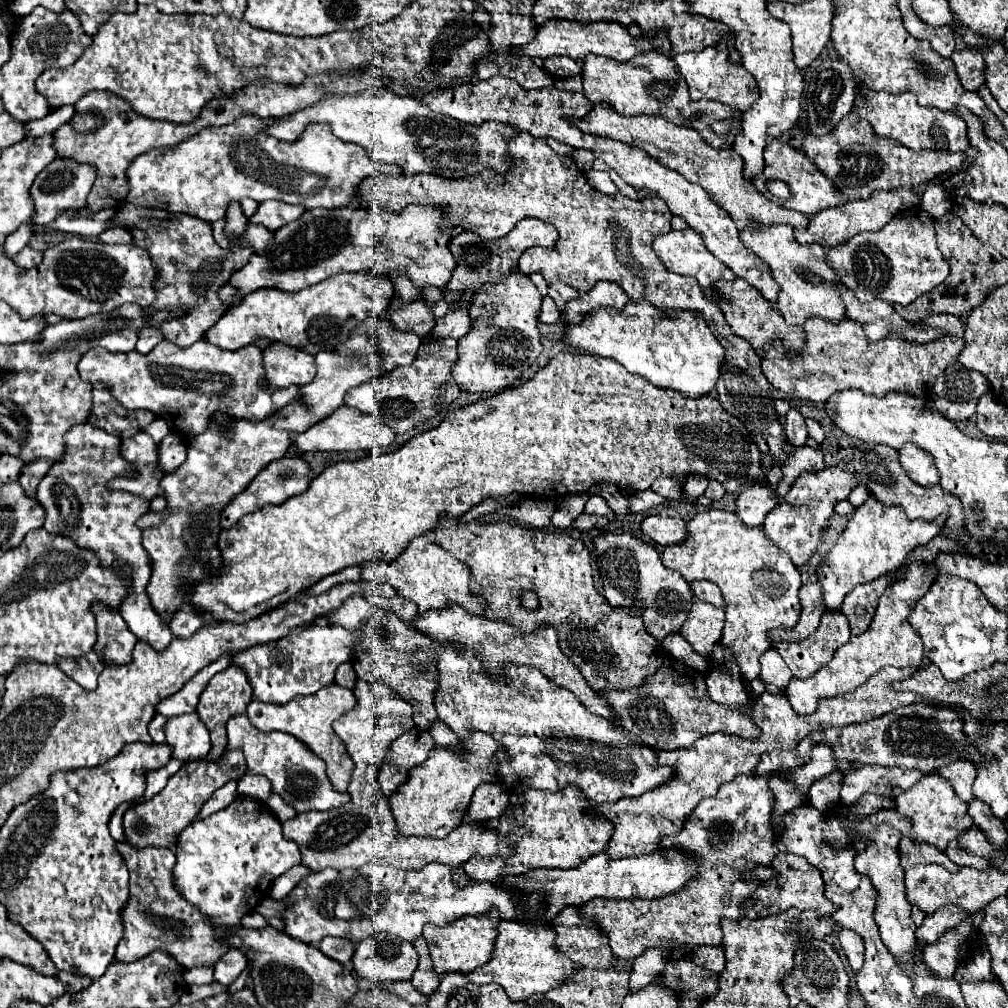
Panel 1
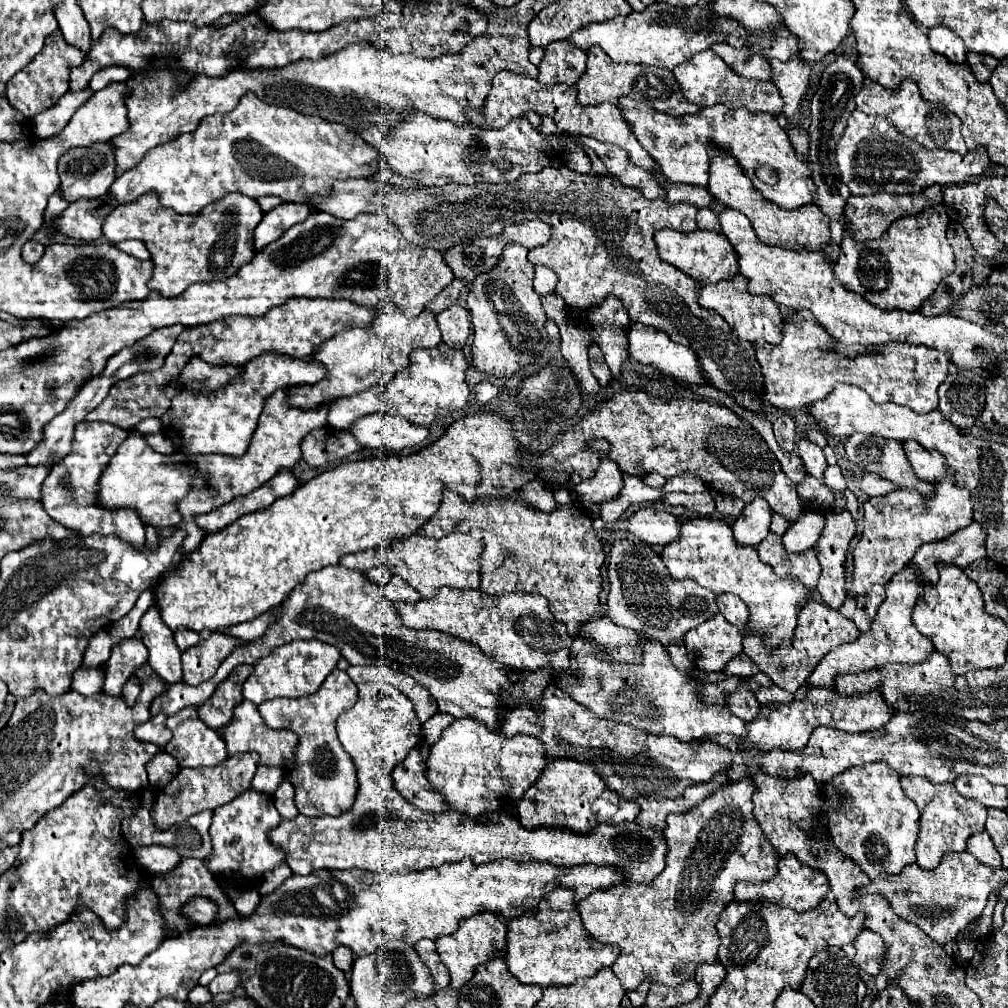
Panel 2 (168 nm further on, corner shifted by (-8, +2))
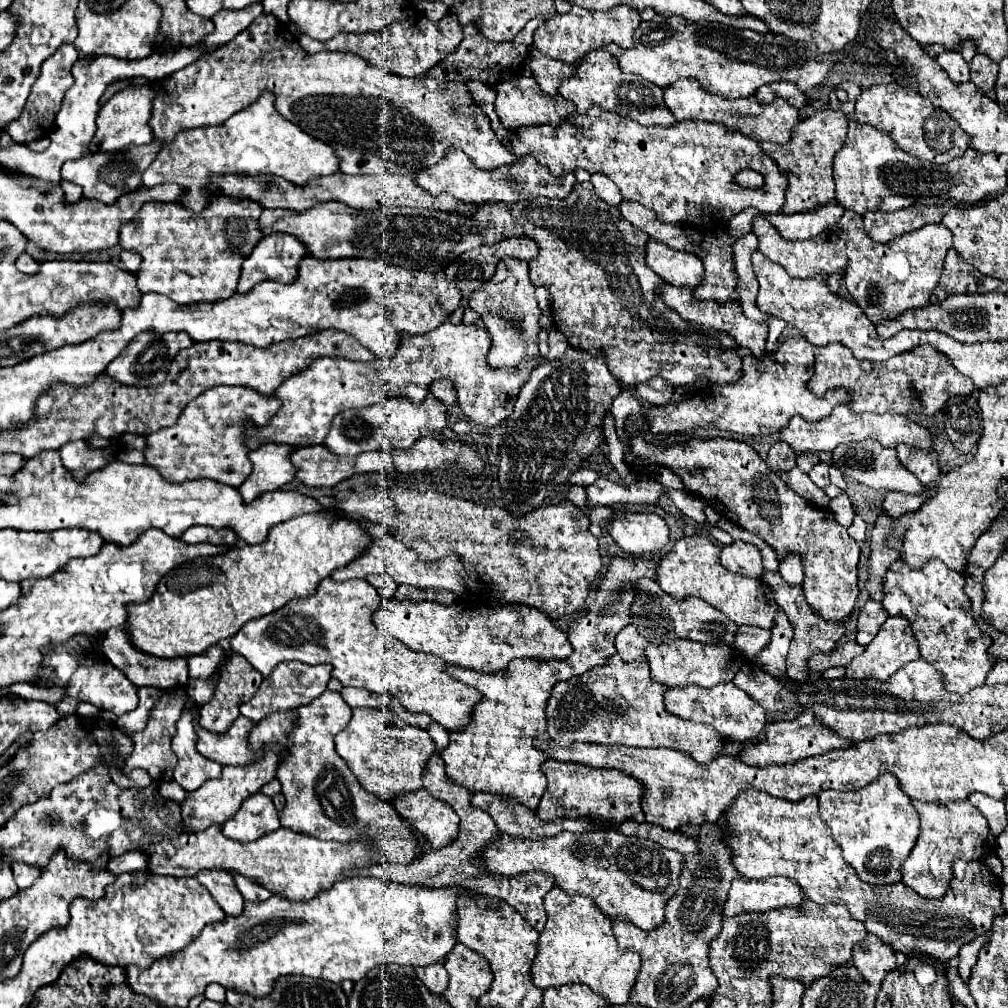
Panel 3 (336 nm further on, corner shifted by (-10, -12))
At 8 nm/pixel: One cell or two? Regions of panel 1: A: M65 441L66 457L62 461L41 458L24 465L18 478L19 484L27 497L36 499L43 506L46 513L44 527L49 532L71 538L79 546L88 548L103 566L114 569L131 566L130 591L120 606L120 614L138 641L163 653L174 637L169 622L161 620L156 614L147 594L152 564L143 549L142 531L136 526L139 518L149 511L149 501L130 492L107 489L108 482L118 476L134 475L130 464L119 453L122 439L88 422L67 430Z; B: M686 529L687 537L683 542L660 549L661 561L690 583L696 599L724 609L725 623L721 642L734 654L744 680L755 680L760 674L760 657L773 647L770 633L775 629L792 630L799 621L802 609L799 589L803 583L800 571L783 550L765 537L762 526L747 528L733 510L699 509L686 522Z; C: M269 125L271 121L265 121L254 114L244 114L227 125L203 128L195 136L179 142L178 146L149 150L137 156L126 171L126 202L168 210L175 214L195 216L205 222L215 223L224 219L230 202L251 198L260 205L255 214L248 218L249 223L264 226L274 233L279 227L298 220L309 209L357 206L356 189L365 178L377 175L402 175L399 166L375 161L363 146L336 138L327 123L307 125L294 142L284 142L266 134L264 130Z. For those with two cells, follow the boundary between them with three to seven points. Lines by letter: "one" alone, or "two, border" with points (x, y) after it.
A: two, border (54, 463), (48, 468), (36, 486), (35, 498)
B: two, border (690, 583), (703, 579), (712, 581), (722, 593), (725, 603), (724, 608)
C: two, border (260, 203), (265, 200), (279, 200), (302, 205), (306, 209)

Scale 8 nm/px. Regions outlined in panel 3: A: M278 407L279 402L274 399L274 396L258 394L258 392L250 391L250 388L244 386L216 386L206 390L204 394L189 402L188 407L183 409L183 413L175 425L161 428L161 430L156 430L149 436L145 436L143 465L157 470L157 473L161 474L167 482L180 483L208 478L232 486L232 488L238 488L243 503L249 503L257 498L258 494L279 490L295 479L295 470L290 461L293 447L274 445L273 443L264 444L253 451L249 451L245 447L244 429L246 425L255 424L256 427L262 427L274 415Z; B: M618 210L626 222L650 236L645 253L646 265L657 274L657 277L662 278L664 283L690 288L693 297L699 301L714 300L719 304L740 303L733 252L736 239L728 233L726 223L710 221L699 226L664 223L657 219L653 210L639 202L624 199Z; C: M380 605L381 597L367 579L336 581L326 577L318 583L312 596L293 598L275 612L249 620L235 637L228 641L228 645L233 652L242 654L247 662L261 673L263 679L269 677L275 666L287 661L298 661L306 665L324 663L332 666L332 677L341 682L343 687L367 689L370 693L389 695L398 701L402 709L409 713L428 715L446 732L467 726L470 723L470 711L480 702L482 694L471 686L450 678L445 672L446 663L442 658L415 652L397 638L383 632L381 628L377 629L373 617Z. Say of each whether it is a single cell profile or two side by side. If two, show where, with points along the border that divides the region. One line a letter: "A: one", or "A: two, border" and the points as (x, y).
A: two, border (249, 451), (247, 456), (251, 463), (251, 471), (238, 488)
B: two, border (650, 238), (662, 241), (674, 249), (689, 251), (700, 260), (703, 274), (692, 291)
C: one

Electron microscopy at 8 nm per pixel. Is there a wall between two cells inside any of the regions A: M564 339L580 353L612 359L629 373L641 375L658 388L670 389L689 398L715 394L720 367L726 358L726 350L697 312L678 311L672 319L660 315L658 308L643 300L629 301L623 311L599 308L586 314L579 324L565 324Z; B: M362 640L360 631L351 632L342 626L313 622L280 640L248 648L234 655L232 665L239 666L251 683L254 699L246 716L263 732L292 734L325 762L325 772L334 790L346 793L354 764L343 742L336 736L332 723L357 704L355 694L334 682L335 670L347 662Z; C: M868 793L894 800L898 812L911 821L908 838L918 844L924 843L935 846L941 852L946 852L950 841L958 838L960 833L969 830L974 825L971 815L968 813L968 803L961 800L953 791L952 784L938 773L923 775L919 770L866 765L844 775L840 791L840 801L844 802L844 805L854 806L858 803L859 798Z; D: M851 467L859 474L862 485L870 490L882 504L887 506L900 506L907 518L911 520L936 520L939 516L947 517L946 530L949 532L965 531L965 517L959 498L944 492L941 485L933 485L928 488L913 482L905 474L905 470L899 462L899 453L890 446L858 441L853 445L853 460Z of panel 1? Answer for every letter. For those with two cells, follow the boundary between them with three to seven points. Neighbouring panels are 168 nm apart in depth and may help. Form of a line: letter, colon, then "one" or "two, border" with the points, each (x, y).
A: one
B: two, border (333, 683), (324, 685), (313, 693), (295, 696), (284, 703), (269, 703), (254, 699)
C: two, border (924, 775), (909, 787), (894, 800)
D: one

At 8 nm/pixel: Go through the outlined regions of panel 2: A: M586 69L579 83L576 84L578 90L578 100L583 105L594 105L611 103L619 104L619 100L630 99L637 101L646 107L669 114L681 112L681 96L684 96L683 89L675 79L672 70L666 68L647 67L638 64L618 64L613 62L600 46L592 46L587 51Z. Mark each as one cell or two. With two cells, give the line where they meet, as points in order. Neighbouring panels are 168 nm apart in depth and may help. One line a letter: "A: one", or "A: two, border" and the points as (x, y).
A: one

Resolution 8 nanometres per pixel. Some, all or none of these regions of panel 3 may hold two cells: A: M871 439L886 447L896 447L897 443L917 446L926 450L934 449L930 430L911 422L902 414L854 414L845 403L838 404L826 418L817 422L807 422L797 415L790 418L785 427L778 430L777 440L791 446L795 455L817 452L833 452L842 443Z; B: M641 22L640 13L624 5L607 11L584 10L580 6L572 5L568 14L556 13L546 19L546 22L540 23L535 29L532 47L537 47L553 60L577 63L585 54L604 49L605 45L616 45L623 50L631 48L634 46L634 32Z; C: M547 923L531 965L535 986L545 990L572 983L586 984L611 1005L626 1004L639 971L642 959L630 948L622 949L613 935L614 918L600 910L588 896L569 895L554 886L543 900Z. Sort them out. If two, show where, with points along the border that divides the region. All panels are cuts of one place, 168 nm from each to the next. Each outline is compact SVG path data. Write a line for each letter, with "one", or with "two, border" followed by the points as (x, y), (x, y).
A: one
B: one
C: one

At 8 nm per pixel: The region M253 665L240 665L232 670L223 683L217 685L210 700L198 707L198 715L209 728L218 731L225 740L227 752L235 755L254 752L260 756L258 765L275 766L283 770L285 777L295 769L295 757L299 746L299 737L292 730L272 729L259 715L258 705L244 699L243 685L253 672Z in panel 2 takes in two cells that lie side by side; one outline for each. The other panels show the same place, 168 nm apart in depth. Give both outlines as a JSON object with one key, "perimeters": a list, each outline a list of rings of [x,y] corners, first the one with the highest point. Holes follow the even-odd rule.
{"perimeters":[[[[253,665],[236,666],[226,680],[217,685],[210,700],[198,707],[199,718],[204,724],[215,731],[230,724],[235,707],[244,699],[243,685],[253,670]]],[[[243,699],[233,711],[233,719],[230,724],[218,730],[225,740],[227,752],[235,755],[243,752],[254,752],[260,756],[258,765],[275,766],[283,770],[285,777],[291,775],[295,769],[295,757],[299,746],[299,737],[292,730],[272,729],[265,724],[259,715],[258,705],[250,700]]]]}

